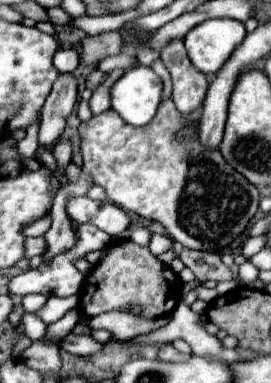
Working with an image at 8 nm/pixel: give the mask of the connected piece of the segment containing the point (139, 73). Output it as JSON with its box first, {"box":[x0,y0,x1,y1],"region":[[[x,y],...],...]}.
{"box":[111,67,163,125],"region":[[[133,67],[111,87],[111,109],[129,125],[147,125],[161,99],[163,83],[149,67]]]}

